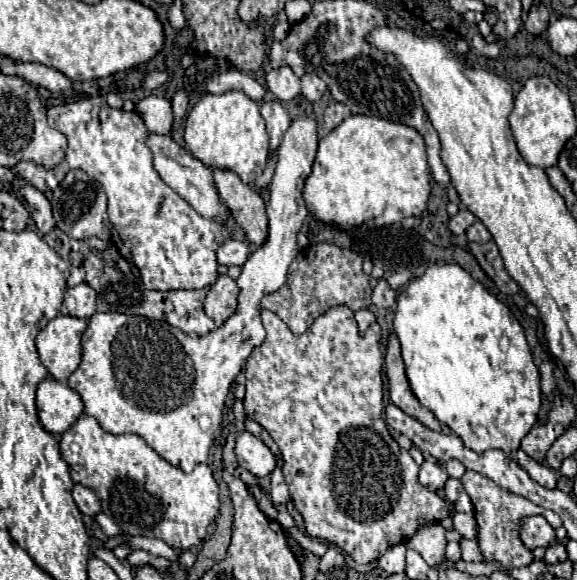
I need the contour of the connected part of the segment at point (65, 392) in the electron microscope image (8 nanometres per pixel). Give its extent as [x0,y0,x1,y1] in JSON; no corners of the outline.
[36,376,84,434]

